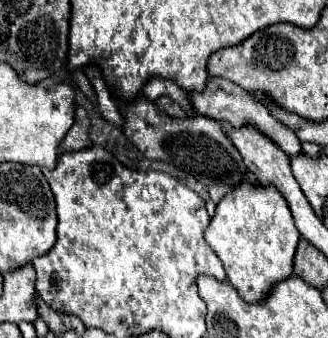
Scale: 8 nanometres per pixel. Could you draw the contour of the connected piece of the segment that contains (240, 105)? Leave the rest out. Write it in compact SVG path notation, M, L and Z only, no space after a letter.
M216 76L208 78L206 88L202 92L188 92L188 100L190 100L190 106L194 108L194 112L210 116L214 120L228 120L232 126L238 126L238 128L242 124L252 124L254 128L264 132L268 138L272 138L288 156L296 156L296 154L302 152L300 150L300 140L296 138L296 134L288 126L284 126L276 118L272 118L260 102L252 100L246 90L238 88L238 84L234 84L230 80L222 80L222 78L216 78Z

